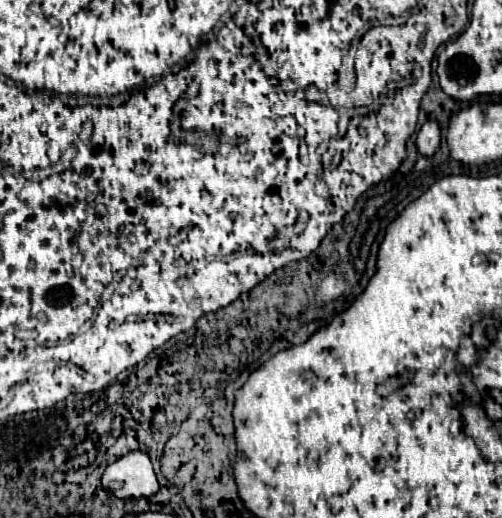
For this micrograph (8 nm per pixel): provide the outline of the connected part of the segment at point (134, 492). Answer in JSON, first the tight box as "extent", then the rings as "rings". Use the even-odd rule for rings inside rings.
{"extent":[102,451,160,499],"rings":[[[130,451],[116,463],[108,465],[102,477],[102,487],[112,491],[118,499],[150,497],[160,491],[152,461],[146,451]]]}

